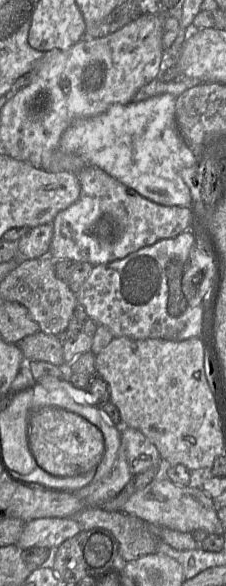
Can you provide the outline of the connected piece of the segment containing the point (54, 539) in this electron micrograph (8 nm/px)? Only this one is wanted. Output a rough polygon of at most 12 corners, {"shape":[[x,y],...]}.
{"shape":[[72,517],[26,522],[16,545],[57,549],[80,531]]}

